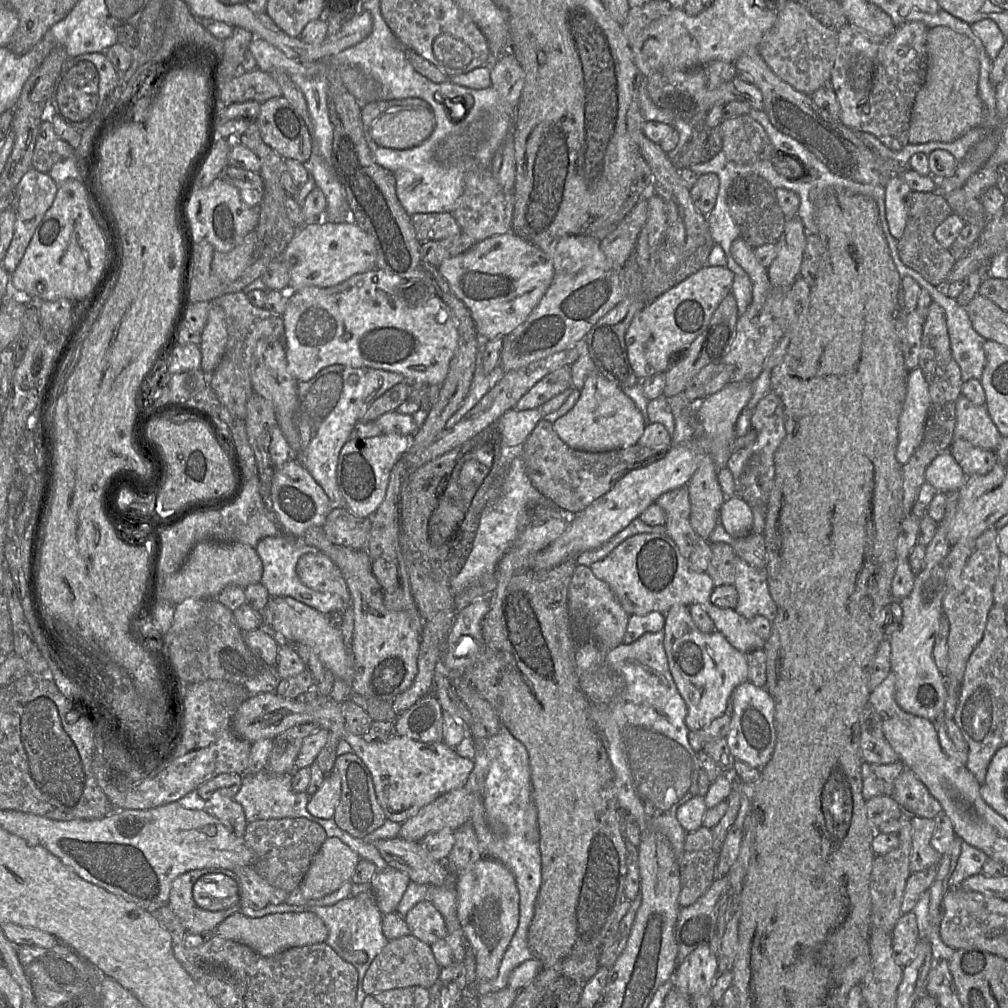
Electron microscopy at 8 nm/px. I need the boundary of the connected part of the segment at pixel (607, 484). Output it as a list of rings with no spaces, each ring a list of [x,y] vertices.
[[[542,419],[520,448],[520,456],[524,461],[526,474],[533,486],[545,497],[550,499],[561,511],[567,515],[576,515],[608,493],[618,481],[631,471],[662,459],[669,448],[650,448],[637,443],[625,449],[606,452],[579,451],[569,447],[559,438],[553,423]]]

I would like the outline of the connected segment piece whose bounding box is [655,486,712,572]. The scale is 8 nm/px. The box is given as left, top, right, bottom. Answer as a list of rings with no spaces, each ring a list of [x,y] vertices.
[[[683,486],[662,494],[655,504],[661,507],[666,516],[665,534],[677,545],[682,556],[688,561],[692,570],[707,572],[711,559],[711,544],[697,535],[690,523],[690,500],[688,486]]]

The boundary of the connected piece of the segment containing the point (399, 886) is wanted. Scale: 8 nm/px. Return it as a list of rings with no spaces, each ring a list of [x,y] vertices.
[[[391,868],[386,871],[376,871],[371,880],[371,892],[381,914],[396,912],[409,882],[409,877],[401,871]]]

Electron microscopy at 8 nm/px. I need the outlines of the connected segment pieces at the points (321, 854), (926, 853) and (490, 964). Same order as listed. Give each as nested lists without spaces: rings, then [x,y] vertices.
[[[327,837],[299,886],[304,898],[322,898],[349,882],[359,859],[358,854],[340,839]]]
[[[910,816],[910,824],[910,872],[920,872],[932,866],[937,866],[942,855],[937,853],[930,844],[931,837],[935,829],[935,820],[918,816]]]
[[[483,856],[455,875],[457,917],[476,961],[477,982],[497,976],[501,960],[517,929],[519,892],[511,871],[496,859]]]

